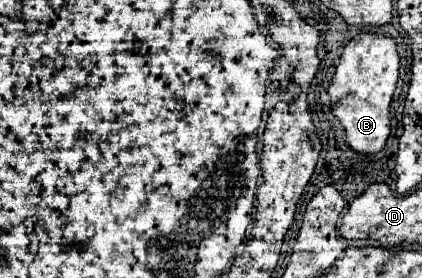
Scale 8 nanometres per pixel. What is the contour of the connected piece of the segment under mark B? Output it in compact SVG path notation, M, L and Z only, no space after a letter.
M359 32L345 46L335 76L329 84L329 98L335 116L345 130L345 142L361 154L379 152L389 138L391 98L399 80L399 52L395 38L375 32Z

